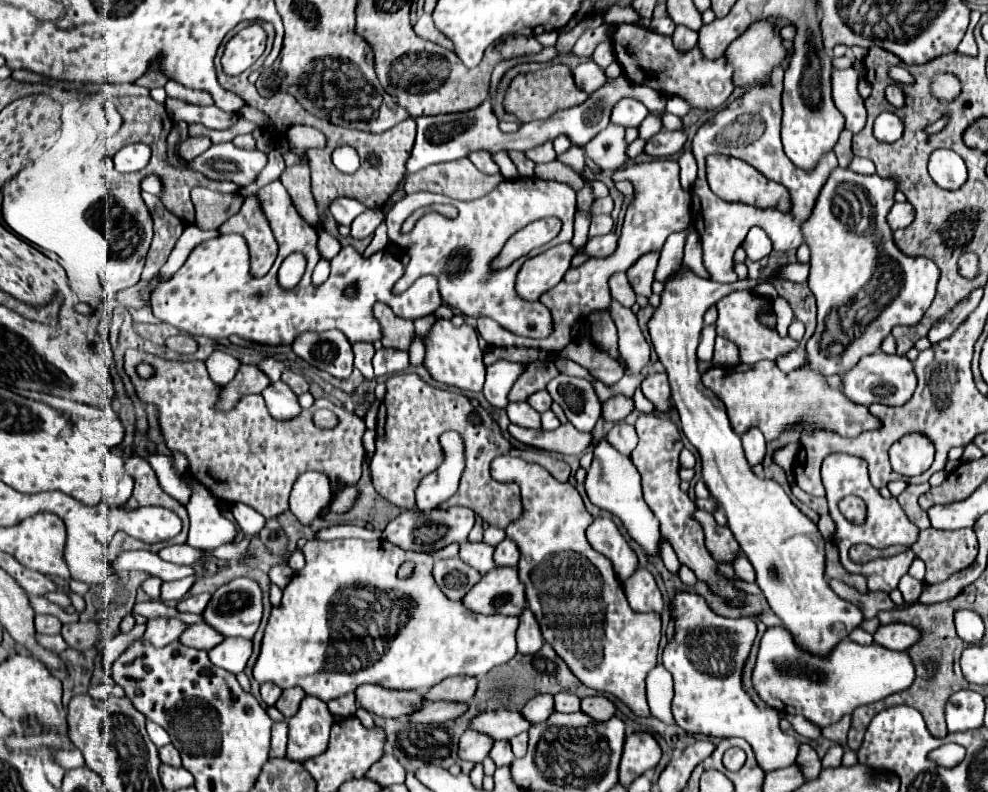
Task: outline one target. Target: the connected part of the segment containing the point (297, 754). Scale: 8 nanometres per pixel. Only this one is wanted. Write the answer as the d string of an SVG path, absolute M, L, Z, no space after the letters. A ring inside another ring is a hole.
M306 695L300 703L298 713L288 719L288 753L286 753L286 757L296 759L298 763L302 763L310 757L316 757L320 753L324 753L326 745L328 745L328 735L330 735L332 725L334 725L334 719L332 719L332 713L328 711L326 703L318 697L308 697Z

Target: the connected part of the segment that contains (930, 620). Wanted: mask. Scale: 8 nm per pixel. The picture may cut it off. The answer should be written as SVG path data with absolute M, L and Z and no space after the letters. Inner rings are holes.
M912 603L910 607L900 607L896 611L880 611L878 613L878 619L880 623L894 623L894 621L902 621L906 625L912 625L912 627L918 627L918 631L922 631L922 639L918 641L914 646L906 649L910 659L914 659L916 677L914 683L906 689L906 691L900 691L900 693L894 693L882 701L871 703L858 707L854 711L854 719L852 719L852 727L850 727L850 733L848 733L848 747L850 749L858 749L860 743L862 743L862 735L870 723L870 719L880 713L882 709L888 709L888 707L896 707L897 705L908 705L918 709L926 721L926 727L928 731L934 735L934 737L944 737L948 731L946 731L946 723L944 723L944 705L948 701L948 697L954 693L954 691L960 691L960 689L972 689L968 687L966 679L962 677L960 673L960 653L968 647L966 641L962 641L958 635L956 635L956 625L954 625L954 613L960 611L960 609L932 609L932 605L922 605L922 603ZM928 661L938 661L938 673L934 677L928 678L924 664Z

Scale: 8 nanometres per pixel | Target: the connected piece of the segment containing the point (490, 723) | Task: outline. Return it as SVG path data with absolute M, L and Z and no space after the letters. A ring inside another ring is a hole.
M484 711L470 721L470 729L490 735L492 739L512 739L528 731L530 723L518 711Z

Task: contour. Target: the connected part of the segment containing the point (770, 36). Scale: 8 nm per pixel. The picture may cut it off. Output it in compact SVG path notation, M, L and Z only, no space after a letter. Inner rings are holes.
M758 21L752 23L748 27L748 31L744 35L740 35L728 49L726 49L726 59L734 71L734 83L736 87L746 85L746 87L754 87L754 85L762 85L766 83L770 71L782 63L782 59L786 57L786 49L782 47L782 39L778 33L772 31L772 23L768 21Z

